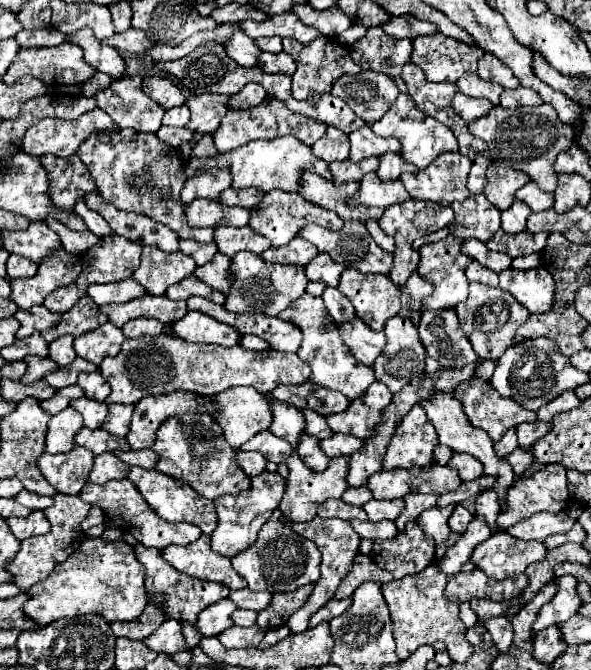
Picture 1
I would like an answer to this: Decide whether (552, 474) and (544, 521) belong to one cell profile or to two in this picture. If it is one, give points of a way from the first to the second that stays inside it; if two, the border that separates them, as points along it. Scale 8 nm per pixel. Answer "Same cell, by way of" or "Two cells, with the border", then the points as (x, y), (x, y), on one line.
Two cells, with the border (517, 524), (520, 520), (538, 512), (548, 511), (552, 514), (558, 514), (560, 510), (566, 509)

